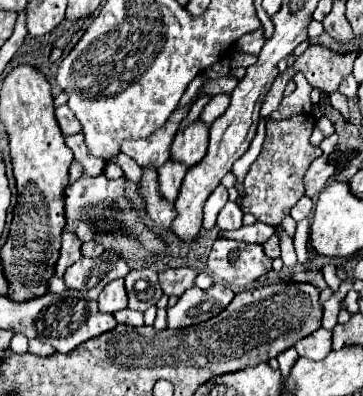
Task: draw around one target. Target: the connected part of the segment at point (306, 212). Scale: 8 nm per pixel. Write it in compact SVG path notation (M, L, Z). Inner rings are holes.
M304 196L298 200L298 204L294 204L294 208L290 210L290 216L300 222L304 218L310 218L310 212L312 212L312 206L314 206L314 200L310 196Z

